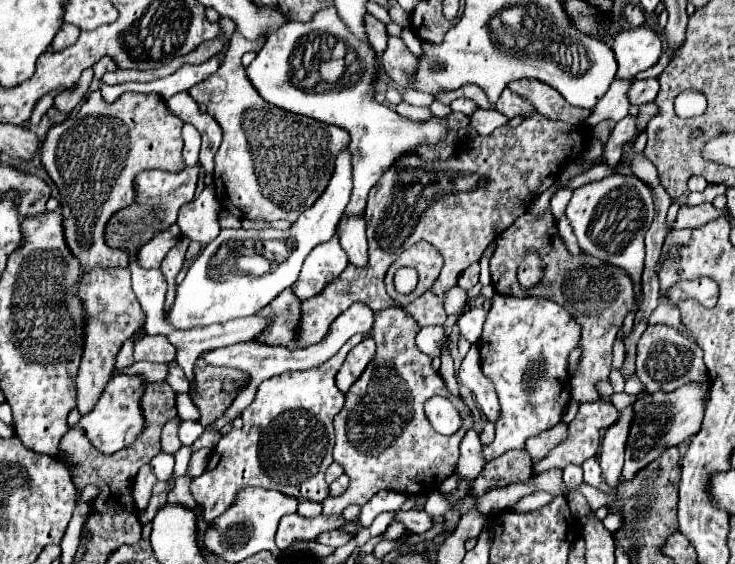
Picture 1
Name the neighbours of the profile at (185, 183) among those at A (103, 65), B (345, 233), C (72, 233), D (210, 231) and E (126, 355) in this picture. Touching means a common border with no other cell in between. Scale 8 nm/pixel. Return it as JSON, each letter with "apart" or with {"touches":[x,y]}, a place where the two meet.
{"A":"apart","B":"apart","C":{"touches":[129,205]},"D":{"touches":[180,208]},"E":"apart"}

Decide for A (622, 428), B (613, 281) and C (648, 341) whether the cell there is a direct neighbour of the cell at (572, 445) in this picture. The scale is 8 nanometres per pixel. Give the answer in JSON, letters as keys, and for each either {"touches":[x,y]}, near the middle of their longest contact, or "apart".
{"A":{"touches":[606,430]},"B":{"touches":[589,401]},"C":"apart"}

